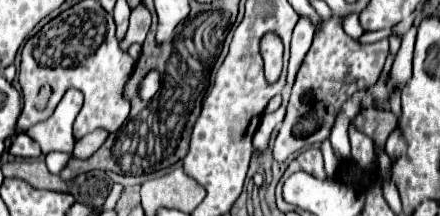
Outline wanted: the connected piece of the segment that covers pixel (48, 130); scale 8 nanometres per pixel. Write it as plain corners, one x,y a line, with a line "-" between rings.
68,89
62,101
58,103
54,115
48,121
36,123
26,133
40,143
44,155
52,151
72,153
76,143
72,133
72,123
80,113
80,109
82,109
82,93
78,89

